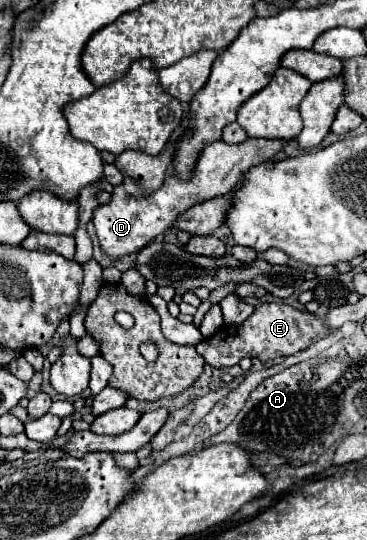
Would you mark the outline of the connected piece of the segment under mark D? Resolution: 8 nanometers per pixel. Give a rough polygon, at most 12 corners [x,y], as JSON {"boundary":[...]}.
{"boundary":[[286,142],[206,144],[188,180],[126,178],[94,210],[106,256],[138,254],[192,206],[228,194]]}

